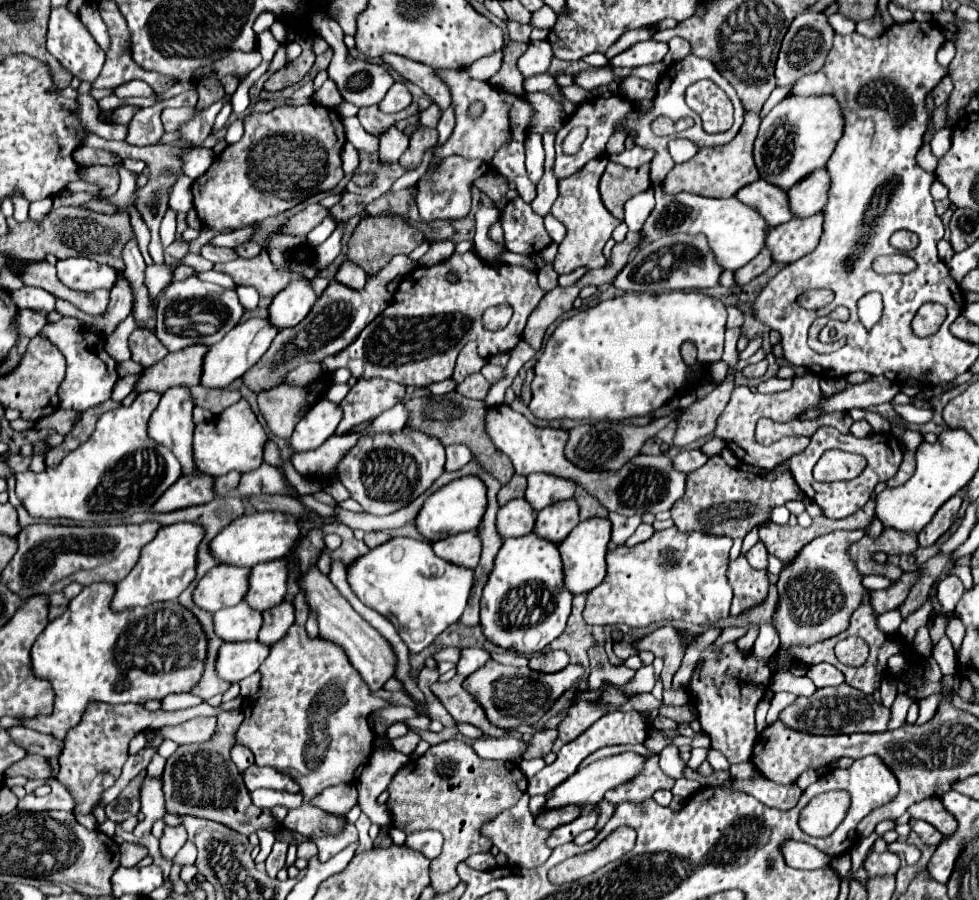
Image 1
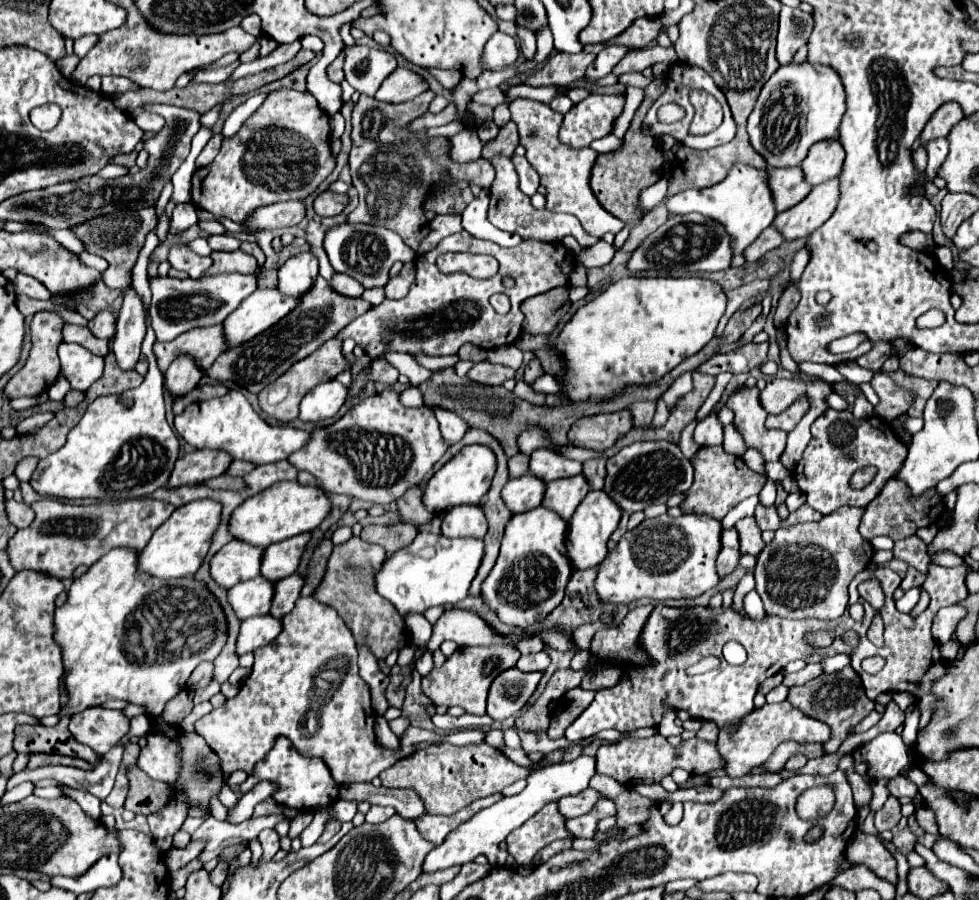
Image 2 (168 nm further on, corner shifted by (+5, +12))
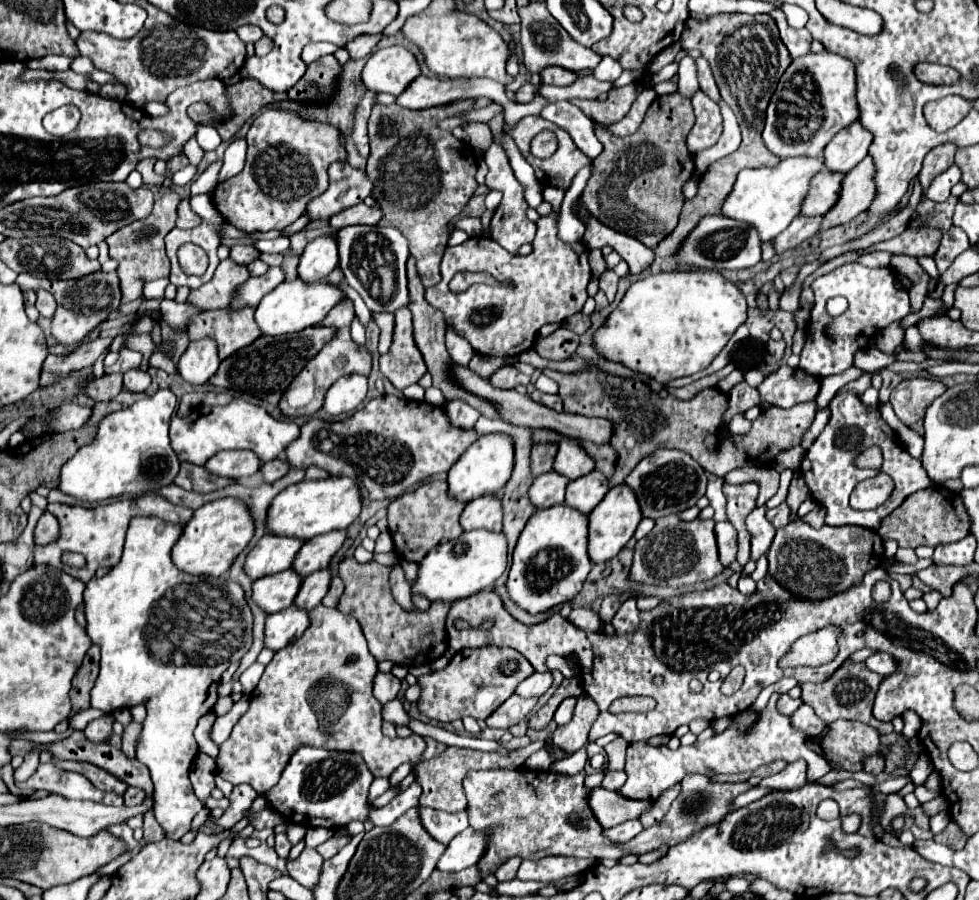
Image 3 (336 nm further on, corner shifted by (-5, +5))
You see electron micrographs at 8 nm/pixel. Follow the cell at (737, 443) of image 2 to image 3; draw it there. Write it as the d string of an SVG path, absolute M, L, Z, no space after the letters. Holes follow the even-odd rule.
M740 413L740 415L734 415L732 419L730 419L730 433L732 435L744 435L744 433L748 433L750 431L750 427L752 427L752 423L744 417L744 413Z

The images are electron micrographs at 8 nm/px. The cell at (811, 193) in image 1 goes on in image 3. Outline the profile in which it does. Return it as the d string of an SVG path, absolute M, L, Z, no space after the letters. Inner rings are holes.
M854 121L846 129L834 135L834 139L824 149L824 165L830 171L848 173L856 167L866 155L872 143L872 133L862 127L860 121Z

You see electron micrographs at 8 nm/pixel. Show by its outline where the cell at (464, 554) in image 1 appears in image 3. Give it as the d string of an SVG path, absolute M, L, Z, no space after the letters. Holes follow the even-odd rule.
M482 495L470 501L462 513L462 529L490 529L490 531L502 531L502 501L498 495Z

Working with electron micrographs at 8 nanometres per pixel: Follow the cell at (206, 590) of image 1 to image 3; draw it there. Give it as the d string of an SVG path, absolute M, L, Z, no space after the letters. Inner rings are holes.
M266 533L258 545L248 553L246 573L252 579L260 579L262 575L270 575L274 571L284 571L292 565L294 555L304 545L304 539L298 537L280 537Z

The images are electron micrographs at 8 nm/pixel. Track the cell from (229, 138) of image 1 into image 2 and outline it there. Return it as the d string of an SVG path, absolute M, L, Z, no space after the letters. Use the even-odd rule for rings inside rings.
M214 134L210 140L208 140L208 144L204 146L204 150L200 152L200 156L196 158L196 168L200 168L200 166L206 166L206 164L210 164L214 158L216 158L216 154L218 154L218 150L220 150L220 144L222 144L222 134Z

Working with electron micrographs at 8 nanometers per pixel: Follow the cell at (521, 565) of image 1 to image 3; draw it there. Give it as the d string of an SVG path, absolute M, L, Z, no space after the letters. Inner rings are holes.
M564 503L536 509L514 549L514 561L506 583L508 593L522 609L530 613L542 613L556 603L574 599L580 593L590 567L588 517Z

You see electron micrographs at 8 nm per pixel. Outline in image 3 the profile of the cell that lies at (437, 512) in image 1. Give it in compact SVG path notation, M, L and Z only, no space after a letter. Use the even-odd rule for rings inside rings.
M502 433L482 435L460 455L460 459L448 471L450 497L468 503L470 499L476 499L478 495L488 495L488 493L496 495L508 483L512 467L514 467L514 441L512 441L512 437L502 435Z

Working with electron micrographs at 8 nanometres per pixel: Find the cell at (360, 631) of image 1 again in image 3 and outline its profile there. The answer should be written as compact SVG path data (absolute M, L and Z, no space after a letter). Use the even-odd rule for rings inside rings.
M378 673L374 679L374 697L384 705L396 699L401 689L401 680L396 679L392 673Z

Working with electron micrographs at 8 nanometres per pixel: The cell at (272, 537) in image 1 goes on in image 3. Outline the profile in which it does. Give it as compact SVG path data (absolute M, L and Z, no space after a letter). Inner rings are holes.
M330 475L322 481L302 481L286 487L286 491L278 493L274 503L270 505L270 515L266 519L266 527L274 535L298 535L300 539L312 539L314 535L346 529L354 519L358 519L362 511L362 495L360 487L352 477L336 477Z

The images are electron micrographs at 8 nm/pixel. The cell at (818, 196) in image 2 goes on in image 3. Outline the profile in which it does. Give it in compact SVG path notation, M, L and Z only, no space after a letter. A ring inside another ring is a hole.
M868 155L846 175L846 179L842 181L842 195L840 195L836 207L830 209L828 215L824 215L820 231L848 223L854 217L862 215L870 209L870 205L876 197L874 173L876 173L874 161Z

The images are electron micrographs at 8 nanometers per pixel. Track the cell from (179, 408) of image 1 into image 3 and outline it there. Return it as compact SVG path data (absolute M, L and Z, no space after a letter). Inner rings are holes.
M214 339L192 341L178 361L178 373L194 385L206 383L218 369L218 347Z

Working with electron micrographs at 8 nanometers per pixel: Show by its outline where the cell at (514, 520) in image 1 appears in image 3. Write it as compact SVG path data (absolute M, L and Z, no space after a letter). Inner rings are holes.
M548 471L536 477L536 481L530 487L530 499L538 509L550 507L554 503L564 503L564 491L570 479L564 475L558 475L556 471Z

